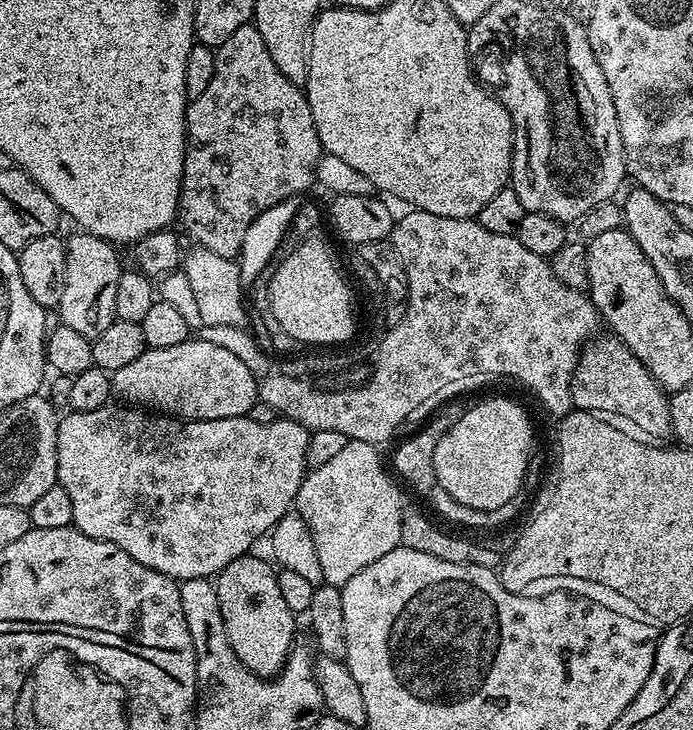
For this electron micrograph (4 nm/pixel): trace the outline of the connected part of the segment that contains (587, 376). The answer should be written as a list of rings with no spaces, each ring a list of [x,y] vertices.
[[[597,335],[580,350],[580,357],[572,375],[573,409],[597,414],[613,412],[614,415],[637,424],[645,432],[645,437],[671,437],[673,428],[668,405],[669,393],[623,342],[616,339],[615,335],[607,335]]]

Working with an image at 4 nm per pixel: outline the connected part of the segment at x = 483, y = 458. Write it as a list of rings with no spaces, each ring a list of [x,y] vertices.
[[[492,396],[478,401],[464,413],[461,411],[454,426],[442,434],[438,450],[434,450],[434,474],[443,492],[458,498],[462,506],[494,510],[510,502],[525,487],[524,475],[531,456],[532,420],[527,410],[508,396]]]

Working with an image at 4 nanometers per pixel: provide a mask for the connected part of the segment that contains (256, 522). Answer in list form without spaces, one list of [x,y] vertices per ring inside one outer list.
[[[109,402],[98,410],[69,411],[67,415],[61,419],[58,426],[58,474],[56,479],[66,490],[66,494],[70,494],[70,503],[74,506],[73,525],[79,532],[90,538],[114,542],[114,546],[126,550],[126,554],[142,562],[142,566],[150,566],[150,570],[158,570],[177,582],[215,577],[216,573],[223,570],[226,565],[234,562],[234,558],[249,555],[253,551],[252,543],[259,536],[267,537],[272,527],[284,515],[293,511],[296,495],[310,468],[308,462],[310,432],[309,429],[303,428],[294,420],[281,418],[269,424],[263,424],[254,422],[251,415],[218,418],[217,420],[182,420],[167,414],[153,414],[139,406],[121,406],[116,402]]]

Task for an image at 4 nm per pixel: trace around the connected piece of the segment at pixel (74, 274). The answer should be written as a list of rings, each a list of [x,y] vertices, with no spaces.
[[[83,230],[77,233],[66,240],[66,286],[62,289],[58,320],[70,326],[70,330],[78,330],[78,334],[91,338],[102,334],[116,319],[115,298],[122,265],[116,257],[117,249],[109,241]]]

